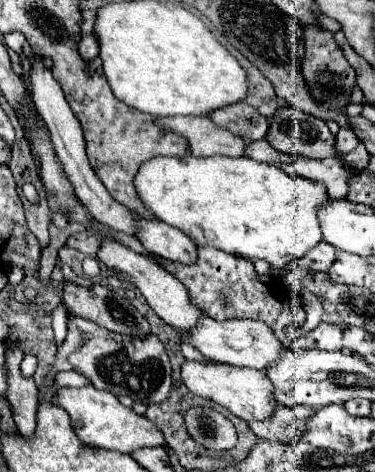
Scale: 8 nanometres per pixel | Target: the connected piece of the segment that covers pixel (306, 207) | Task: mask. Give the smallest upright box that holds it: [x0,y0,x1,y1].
[134,157,328,271]

